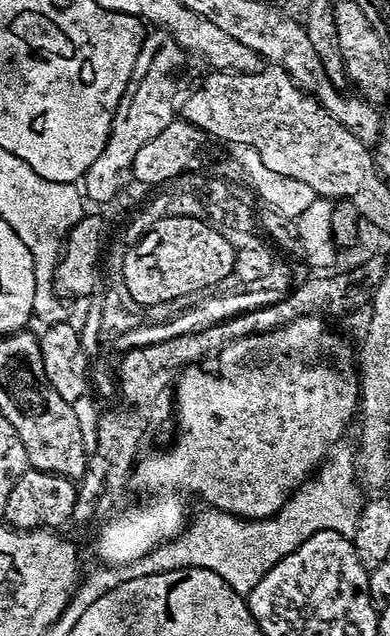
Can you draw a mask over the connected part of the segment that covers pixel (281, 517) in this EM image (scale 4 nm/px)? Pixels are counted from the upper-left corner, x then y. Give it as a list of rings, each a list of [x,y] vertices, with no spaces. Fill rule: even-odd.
[[[332,449],[331,453],[319,463],[314,475],[308,477],[306,483],[300,486],[272,517],[248,520],[234,514],[227,514],[224,510],[202,508],[203,510],[196,512],[195,519],[192,522],[190,519],[185,528],[179,531],[176,538],[171,539],[170,542],[160,543],[159,546],[148,551],[143,558],[131,565],[112,568],[106,564],[99,564],[96,565],[96,570],[91,570],[88,574],[86,571],[80,577],[78,586],[75,587],[75,593],[71,595],[70,617],[72,619],[79,618],[81,612],[85,612],[85,608],[89,608],[89,604],[93,604],[93,600],[97,600],[107,590],[112,590],[114,586],[120,586],[122,582],[127,582],[131,578],[140,578],[146,574],[160,574],[181,568],[205,568],[209,572],[217,572],[217,576],[221,576],[221,580],[225,580],[225,584],[229,584],[233,593],[245,596],[255,587],[257,580],[261,580],[261,576],[265,576],[265,572],[269,572],[269,568],[273,568],[273,564],[277,564],[277,560],[289,556],[289,552],[293,552],[298,546],[305,544],[305,540],[309,540],[309,536],[322,530],[332,530],[343,538],[354,539],[359,519],[361,505],[359,493],[361,490],[356,483],[352,451],[339,449]]]

